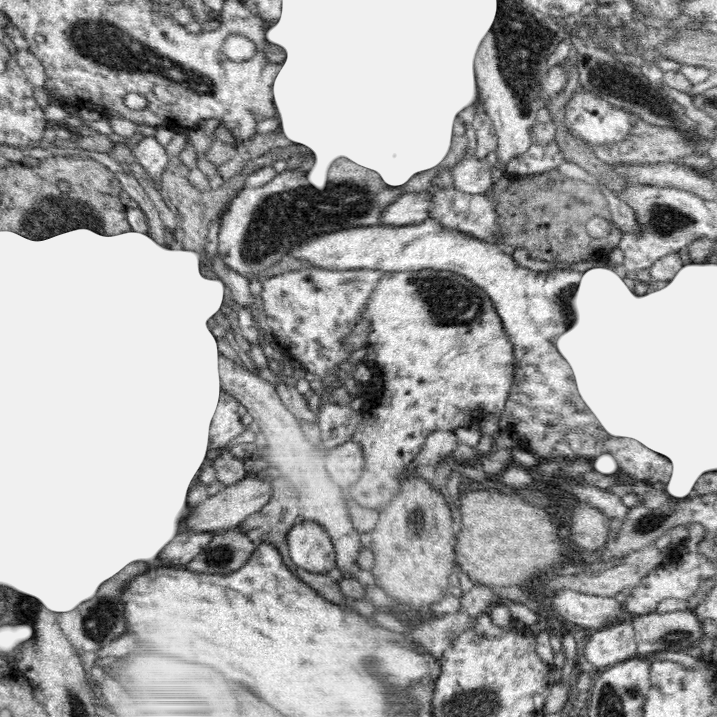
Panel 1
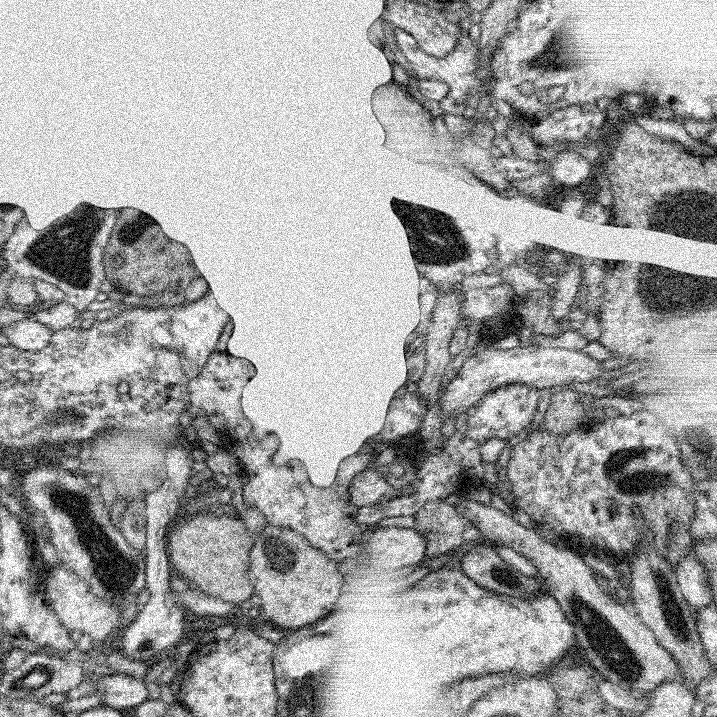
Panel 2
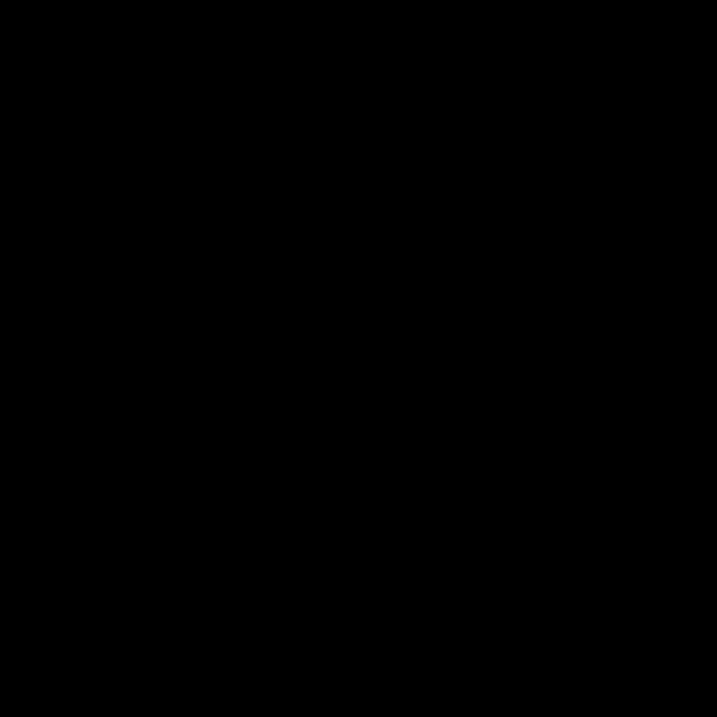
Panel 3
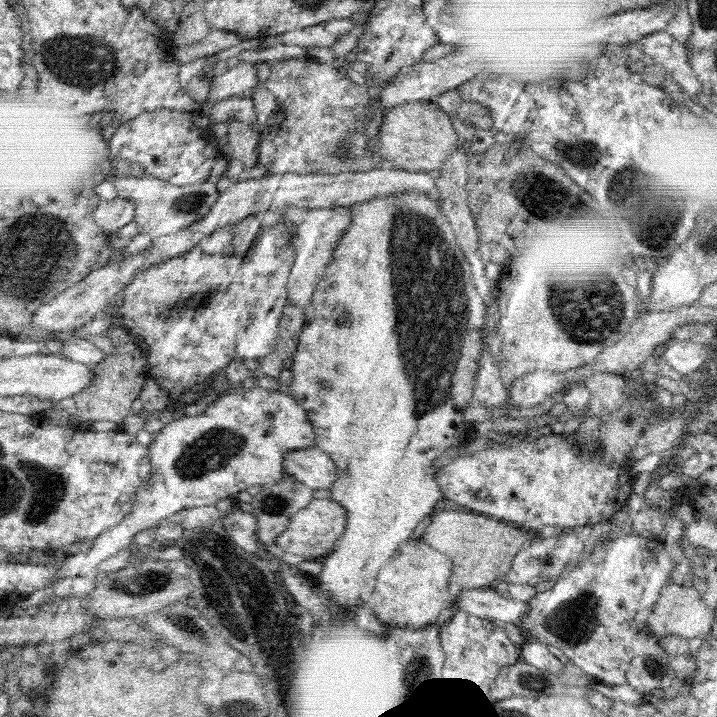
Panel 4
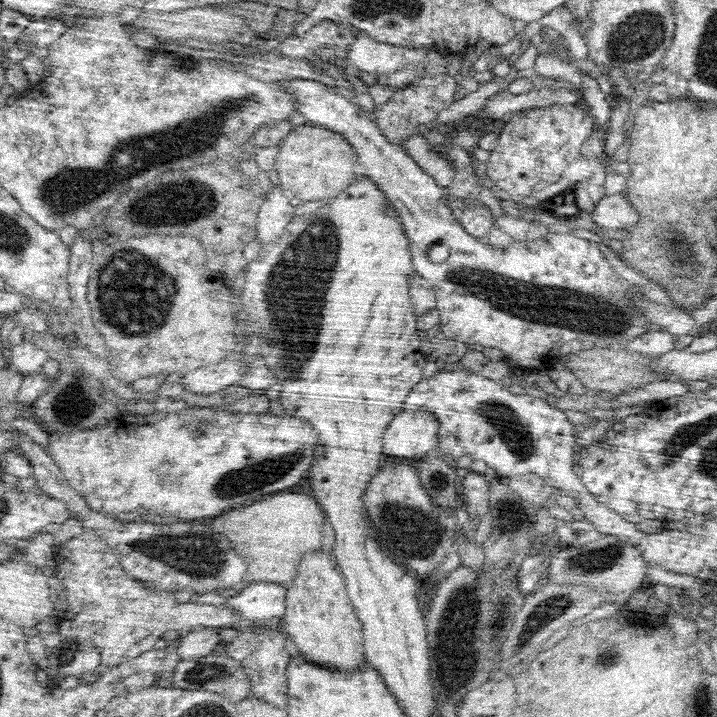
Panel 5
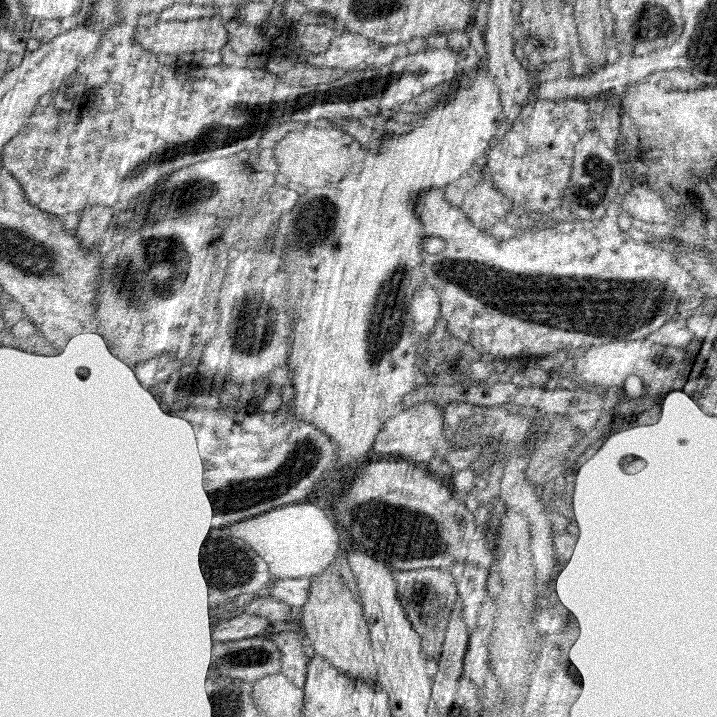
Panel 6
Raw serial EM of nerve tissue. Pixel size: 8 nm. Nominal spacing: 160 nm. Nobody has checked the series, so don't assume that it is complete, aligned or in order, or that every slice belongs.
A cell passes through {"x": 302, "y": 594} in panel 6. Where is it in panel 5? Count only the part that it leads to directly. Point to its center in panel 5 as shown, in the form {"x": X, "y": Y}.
{"x": 263, "y": 602}

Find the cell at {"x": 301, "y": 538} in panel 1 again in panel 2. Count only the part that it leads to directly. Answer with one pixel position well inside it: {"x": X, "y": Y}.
{"x": 394, "y": 549}

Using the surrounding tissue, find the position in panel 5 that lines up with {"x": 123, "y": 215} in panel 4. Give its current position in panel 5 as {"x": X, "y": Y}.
{"x": 586, "y": 213}

